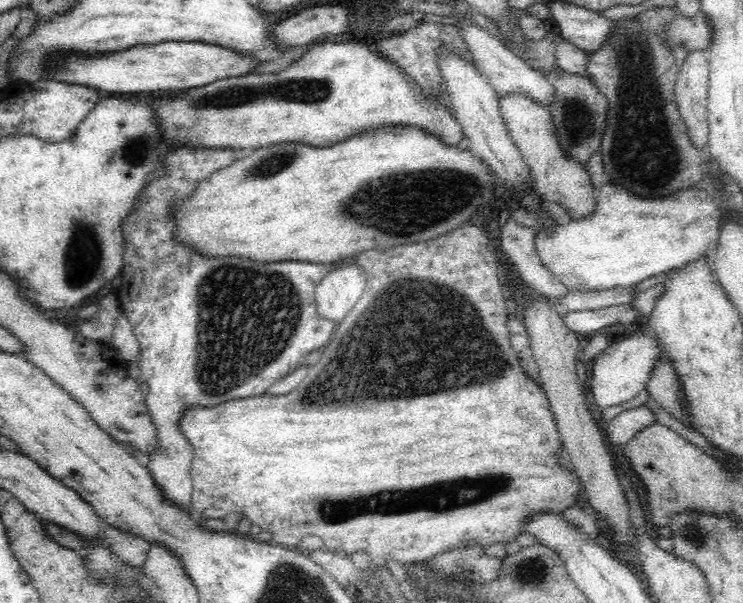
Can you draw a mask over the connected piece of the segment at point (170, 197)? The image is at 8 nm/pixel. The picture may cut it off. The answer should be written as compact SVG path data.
M182 146L178 148L163 147L160 150L160 167L157 169L148 184L144 186L134 210L124 218L122 222L122 233L124 233L124 252L122 252L123 268L120 274L122 278L122 285L116 291L116 296L122 305L122 313L128 317L128 321L133 329L133 334L139 342L139 355L137 364L140 368L140 380L148 384L148 392L144 396L146 401L147 411L150 413L150 418L153 420L155 431L157 432L158 448L150 451L143 459L147 469L150 471L154 482L157 483L159 490L162 490L163 496L172 504L177 504L181 508L186 508L188 512L190 509L196 512L192 506L192 480L190 480L190 464L192 464L192 446L186 442L185 436L178 428L179 418L187 408L192 405L200 405L200 407L209 407L210 405L222 404L228 400L246 399L250 396L257 396L265 394L276 382L295 368L298 368L312 350L321 350L331 339L335 333L337 324L333 321L328 321L327 318L320 318L316 312L316 296L315 291L318 284L337 267L338 263L328 264L311 264L308 262L286 260L286 262L272 262L272 264L262 264L262 262L254 262L248 258L238 258L238 256L216 256L216 258L208 258L208 256L200 256L198 252L194 252L192 247L188 248L186 244L176 242L174 238L174 217L172 217L172 206L176 202L180 202L182 198L188 198L190 194L194 194L196 186L206 180L212 172L230 166L234 160L241 153L230 148L196 148Z

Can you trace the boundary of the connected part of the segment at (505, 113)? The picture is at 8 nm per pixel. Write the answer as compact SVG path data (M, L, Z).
M507 95L499 98L499 111L511 139L530 169L535 192L544 201L564 207L569 220L589 217L597 203L597 189L592 187L586 163L576 162L562 150L549 109L524 95Z

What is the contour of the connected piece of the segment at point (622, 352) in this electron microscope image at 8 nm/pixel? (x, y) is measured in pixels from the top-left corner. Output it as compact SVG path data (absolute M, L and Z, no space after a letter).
M636 332L629 338L608 345L593 360L592 378L589 382L592 400L598 408L608 408L629 402L646 388L655 362L662 356L658 338L649 338L645 333Z

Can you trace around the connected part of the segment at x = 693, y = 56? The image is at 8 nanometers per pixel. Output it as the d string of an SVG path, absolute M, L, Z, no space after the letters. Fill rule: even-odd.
M704 51L688 52L679 68L675 81L675 97L680 117L694 147L701 150L707 147L709 133L709 112L707 98L709 87L709 63Z

